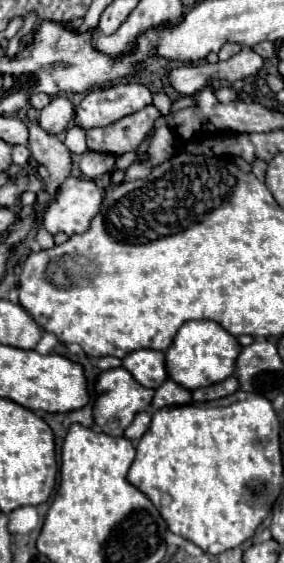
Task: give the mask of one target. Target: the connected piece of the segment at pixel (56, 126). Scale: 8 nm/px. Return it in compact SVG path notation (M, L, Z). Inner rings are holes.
M57 97L45 109L39 111L39 125L51 135L59 135L61 131L65 131L71 119L73 119L73 105L67 97Z

